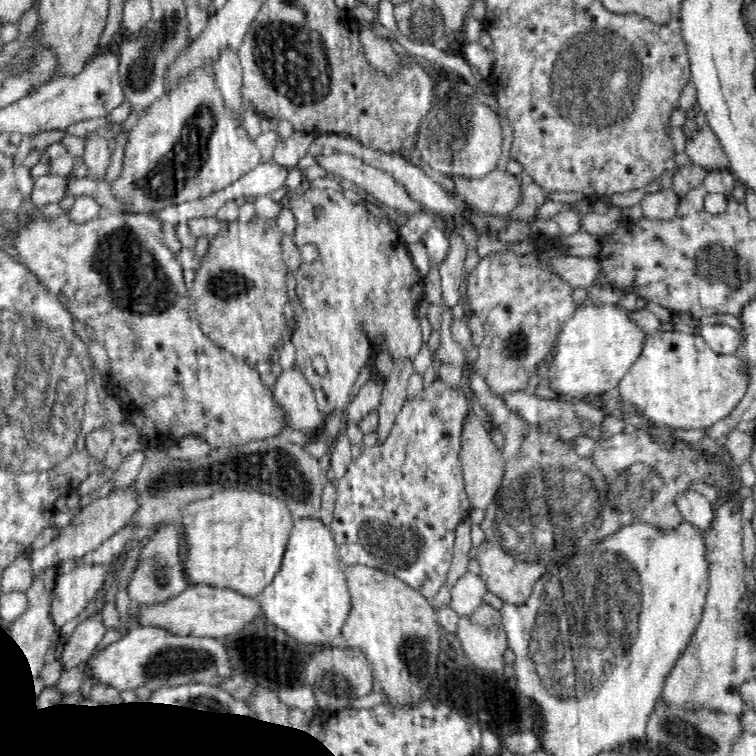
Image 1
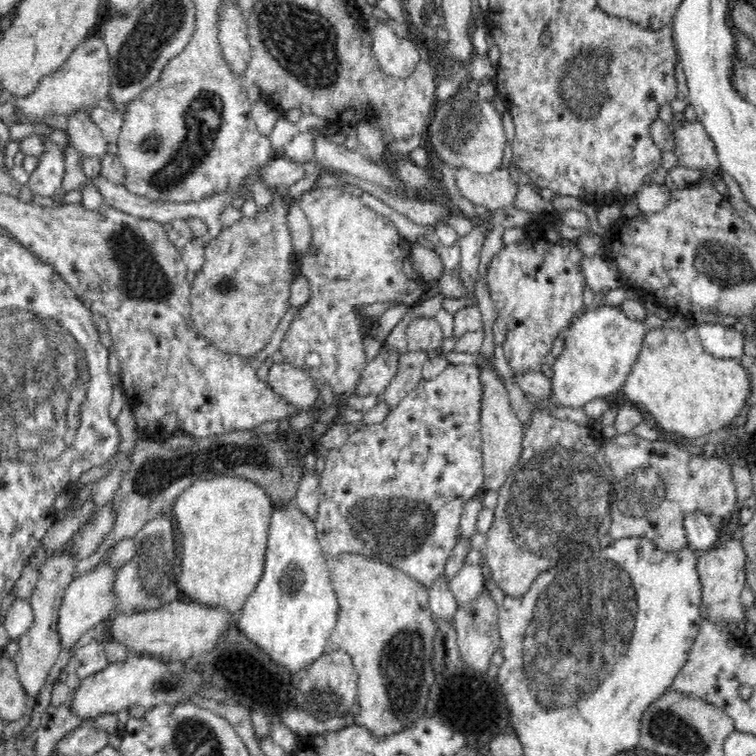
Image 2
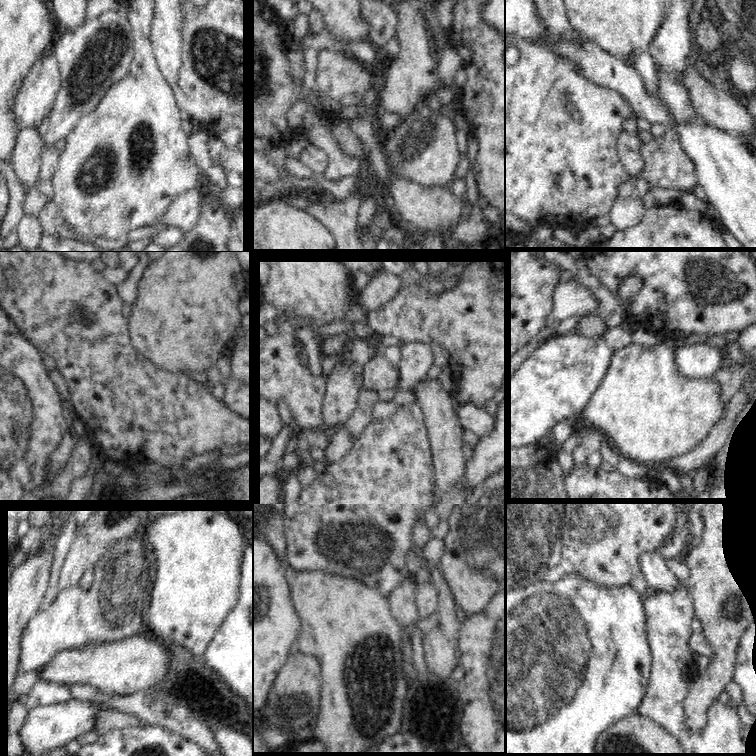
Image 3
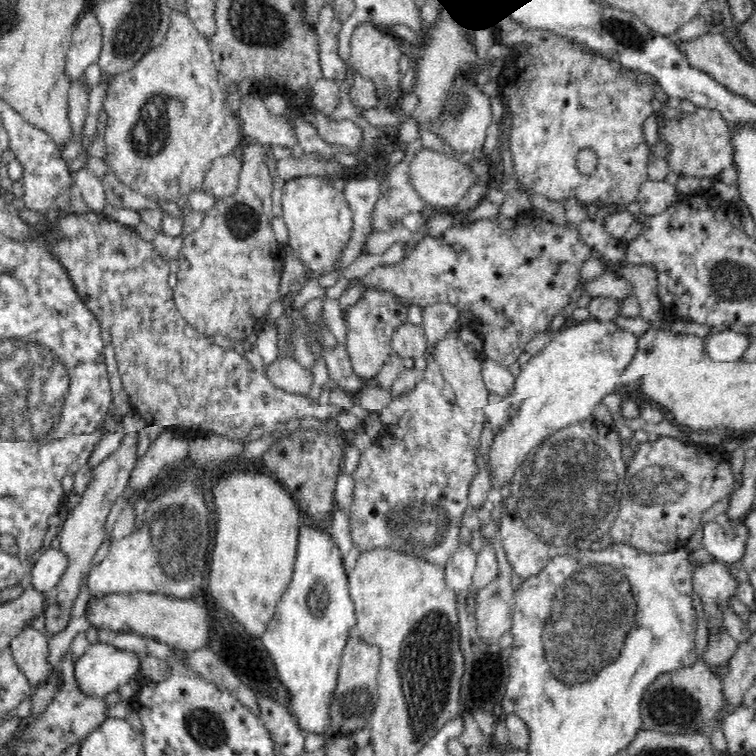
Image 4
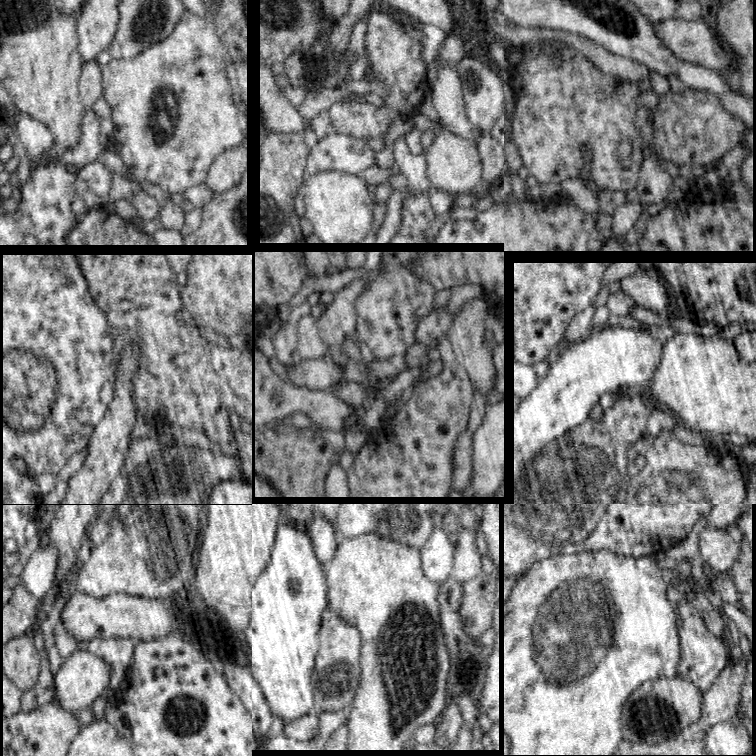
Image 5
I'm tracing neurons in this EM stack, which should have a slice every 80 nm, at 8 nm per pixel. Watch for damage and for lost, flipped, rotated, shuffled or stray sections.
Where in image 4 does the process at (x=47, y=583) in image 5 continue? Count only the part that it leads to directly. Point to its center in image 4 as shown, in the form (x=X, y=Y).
(x=50, y=568)

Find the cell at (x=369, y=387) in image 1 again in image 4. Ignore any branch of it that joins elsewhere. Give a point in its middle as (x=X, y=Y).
(x=370, y=326)

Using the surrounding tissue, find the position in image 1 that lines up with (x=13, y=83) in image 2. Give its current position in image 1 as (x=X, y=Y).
(x=26, y=89)

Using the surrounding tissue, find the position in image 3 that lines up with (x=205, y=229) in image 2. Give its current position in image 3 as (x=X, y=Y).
(x=142, y=261)

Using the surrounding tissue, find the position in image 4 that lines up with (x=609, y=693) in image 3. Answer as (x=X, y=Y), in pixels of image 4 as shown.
(x=661, y=650)

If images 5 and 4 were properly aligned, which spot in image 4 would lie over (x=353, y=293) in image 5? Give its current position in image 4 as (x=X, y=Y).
(x=333, y=297)

